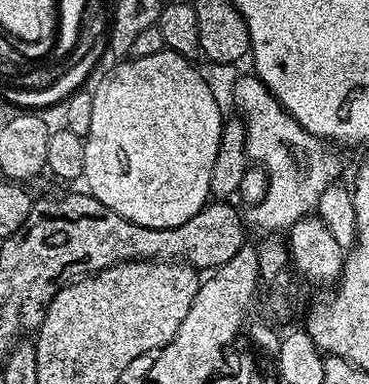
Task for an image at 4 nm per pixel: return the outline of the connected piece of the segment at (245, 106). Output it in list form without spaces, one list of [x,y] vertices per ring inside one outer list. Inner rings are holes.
[[[247,71],[243,77],[234,81],[234,105],[239,109],[240,120],[246,127],[246,156],[251,162],[259,161],[266,172],[266,194],[250,210],[245,210],[244,221],[247,226],[259,229],[262,235],[281,234],[288,231],[302,217],[313,214],[320,203],[320,195],[337,177],[342,169],[342,161],[336,154],[330,153],[331,146],[321,137],[306,133],[292,115],[288,115],[273,95],[266,90],[266,84],[253,72]]]

